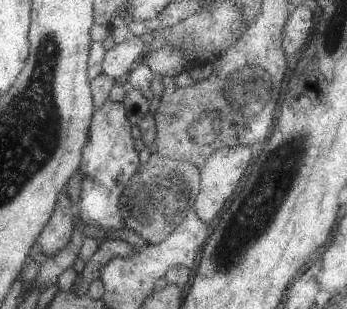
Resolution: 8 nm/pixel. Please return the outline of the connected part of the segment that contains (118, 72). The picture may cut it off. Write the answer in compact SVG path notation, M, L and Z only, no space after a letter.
M128 36L124 42L114 44L110 50L104 52L104 58L100 62L102 74L114 78L118 84L124 82L124 76L138 64L144 62L144 42L140 36Z

